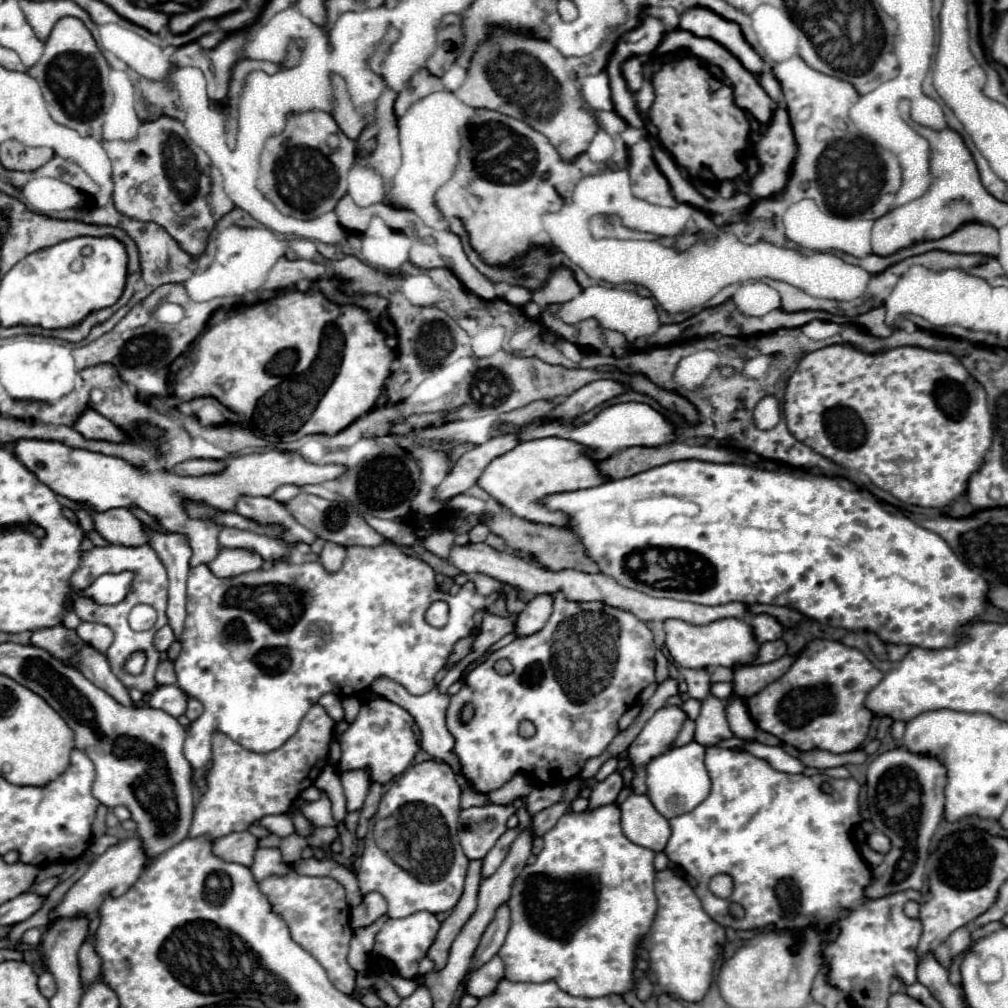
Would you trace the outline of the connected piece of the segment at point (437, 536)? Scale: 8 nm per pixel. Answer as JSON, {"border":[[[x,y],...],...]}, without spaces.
{"border":[[[440,528],[436,532],[432,532],[426,542],[424,542],[426,550],[430,550],[432,554],[436,554],[438,558],[442,560],[448,560],[450,556],[450,550],[454,546],[454,532],[448,530],[448,528]]]}

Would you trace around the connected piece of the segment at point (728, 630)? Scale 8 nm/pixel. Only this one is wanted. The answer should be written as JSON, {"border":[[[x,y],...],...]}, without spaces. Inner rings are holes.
{"border":[[[738,618],[714,620],[704,626],[694,626],[682,620],[666,620],[662,622],[666,640],[664,646],[670,658],[682,668],[714,668],[714,666],[732,666],[732,664],[748,664],[754,660],[758,652],[758,642],[752,636],[752,630],[746,622]]]}

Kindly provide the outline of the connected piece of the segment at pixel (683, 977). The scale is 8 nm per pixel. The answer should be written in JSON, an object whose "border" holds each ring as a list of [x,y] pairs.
{"border":[[[670,868],[656,872],[654,882],[658,912],[652,930],[644,936],[644,948],[650,952],[650,968],[658,978],[658,986],[666,994],[674,994],[686,1002],[700,1002],[712,984],[714,964],[724,954],[726,934],[704,910],[694,890]]]}

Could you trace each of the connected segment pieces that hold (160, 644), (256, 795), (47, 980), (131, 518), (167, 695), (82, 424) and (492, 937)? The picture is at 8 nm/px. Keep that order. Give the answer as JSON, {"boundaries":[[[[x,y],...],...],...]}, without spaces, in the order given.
{"boundaries":[[[[162,626],[162,628],[154,634],[154,648],[156,648],[158,652],[166,652],[172,642],[174,642],[174,632],[170,630],[170,626]]],[[[314,704],[302,718],[298,732],[278,750],[266,754],[246,750],[226,734],[216,732],[212,738],[214,760],[206,776],[208,790],[194,810],[190,838],[206,836],[208,840],[216,840],[226,834],[246,830],[262,816],[286,814],[300,792],[312,786],[326,766],[334,726],[336,722],[328,716],[328,712],[320,704]]],[[[44,970],[44,972],[40,974],[40,978],[38,978],[38,988],[40,988],[40,992],[42,992],[46,998],[52,998],[52,996],[56,994],[54,976],[52,976],[48,970]]],[[[114,508],[114,510],[108,510],[108,512],[94,512],[90,510],[92,516],[94,516],[94,524],[96,524],[96,532],[100,532],[108,542],[112,544],[122,544],[122,546],[132,546],[132,548],[138,548],[138,546],[146,546],[148,544],[148,534],[144,530],[144,524],[126,508]]],[[[176,684],[174,686],[160,686],[152,692],[150,696],[150,702],[148,702],[152,708],[158,708],[158,710],[164,710],[166,714],[178,718],[180,714],[184,714],[186,710],[186,694],[182,688],[178,688]]],[[[86,410],[78,422],[74,424],[74,428],[86,438],[86,440],[104,440],[104,442],[112,442],[112,444],[122,444],[126,442],[126,436],[122,430],[118,430],[110,420],[106,420],[104,416],[100,416],[94,410]]],[[[502,904],[498,910],[496,910],[496,916],[494,920],[490,922],[490,926],[486,928],[482,940],[480,940],[480,946],[478,950],[474,952],[474,960],[470,964],[470,970],[482,966],[484,962],[488,962],[494,954],[498,954],[504,938],[506,938],[506,932],[510,928],[510,908],[508,904]]]]}

